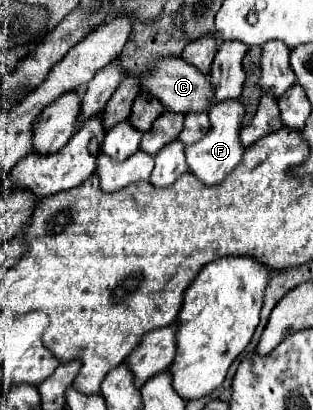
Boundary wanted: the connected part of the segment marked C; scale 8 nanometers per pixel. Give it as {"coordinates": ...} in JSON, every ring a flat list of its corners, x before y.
{"coordinates":[[163,59,151,75,141,77,141,91,151,93,159,101,163,101,163,105,167,109,173,109,177,113,209,111,213,107,213,95,215,95,211,77,203,75,195,65,191,65,183,59]]}

